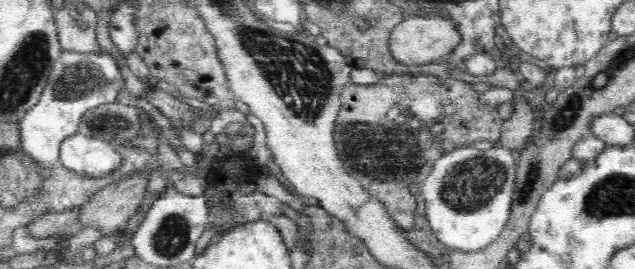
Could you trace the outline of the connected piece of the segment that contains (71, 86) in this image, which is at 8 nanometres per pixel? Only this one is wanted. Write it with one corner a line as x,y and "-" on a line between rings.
64,50
53,64
40,101
19,122
23,153
31,156
31,160
39,161
43,168
54,166
59,160
60,143
78,133
78,125
84,113
100,104
116,102
122,86
124,78
112,56

